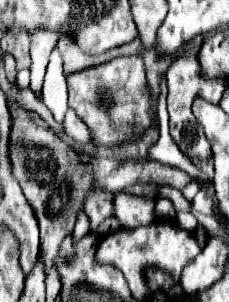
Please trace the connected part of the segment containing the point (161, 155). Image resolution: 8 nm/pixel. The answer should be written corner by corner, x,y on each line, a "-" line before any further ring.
166,77
162,78
162,82
160,83
161,93
159,96
158,110
157,116
159,119
159,131
160,138
156,140
156,144
152,144
152,148
148,150
148,154
150,154
150,158
156,158
156,160
162,160
162,162
166,162
166,164
172,164
172,166
178,166
178,168
182,168
182,170
186,170
188,174
192,174
192,176
198,176
198,178
202,178
202,180
208,180
208,176
206,174
202,174
182,152
180,152
180,148
174,144
174,140
172,140
172,136
170,136
169,132
169,115
167,111
167,81

